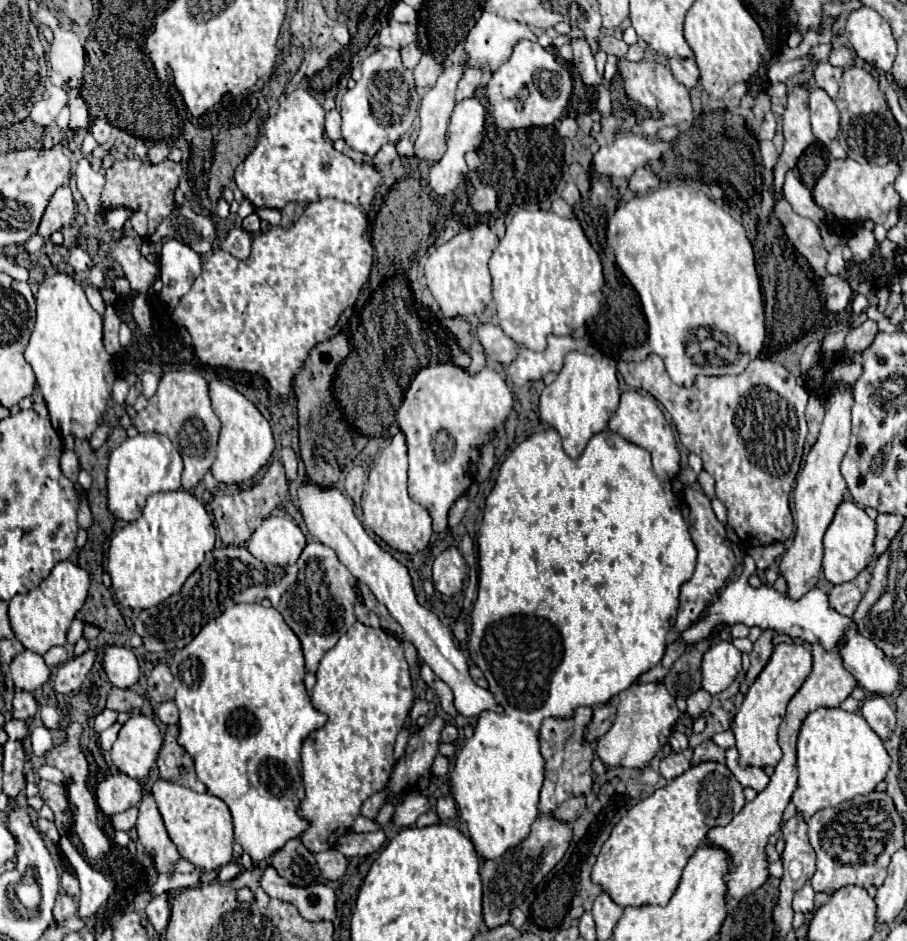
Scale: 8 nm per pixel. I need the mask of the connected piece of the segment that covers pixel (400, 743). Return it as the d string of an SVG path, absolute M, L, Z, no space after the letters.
M404 728L403 731L400 731L398 737L396 738L394 744L394 760L395 763L398 762L398 759L404 755L406 744L411 732L410 729Z

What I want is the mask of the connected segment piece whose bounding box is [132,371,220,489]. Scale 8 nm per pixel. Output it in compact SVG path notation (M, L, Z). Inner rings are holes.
M188 371L164 373L158 391L148 399L146 409L136 413L132 425L140 433L156 431L160 435L166 435L174 443L174 447L184 459L184 473L182 473L184 489L194 489L202 481L202 477L210 471L220 433L220 419L212 411L208 397L208 383L200 373L188 373Z

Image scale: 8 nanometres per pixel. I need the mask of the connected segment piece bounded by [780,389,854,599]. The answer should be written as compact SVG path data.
M836 389L828 395L824 405L824 423L818 435L816 445L810 449L804 469L796 477L794 489L794 511L796 511L796 533L790 549L784 553L780 561L780 575L788 583L788 597L800 599L818 583L820 567L822 567L822 537L832 523L832 515L836 507L842 503L846 493L846 481L840 475L840 463L848 449L850 439L850 409L852 409L852 391Z

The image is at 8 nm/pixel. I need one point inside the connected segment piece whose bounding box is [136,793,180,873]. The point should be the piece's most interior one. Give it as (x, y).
(151, 831)

